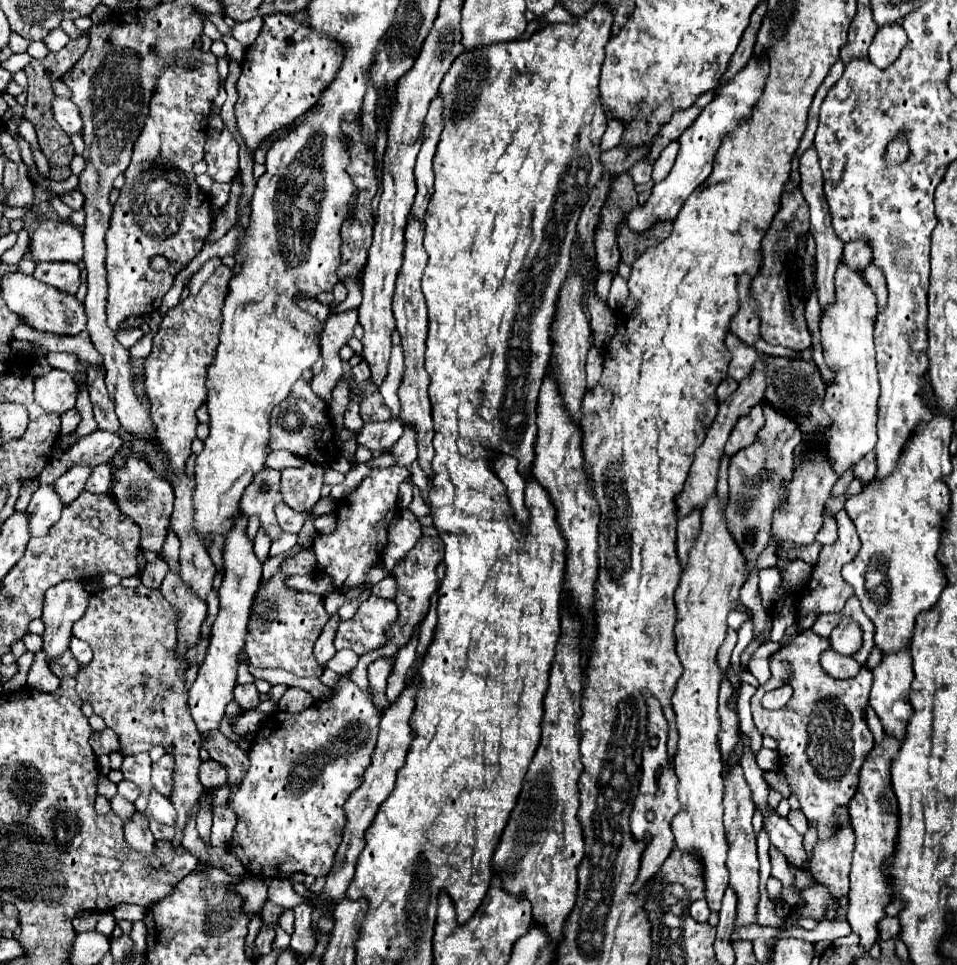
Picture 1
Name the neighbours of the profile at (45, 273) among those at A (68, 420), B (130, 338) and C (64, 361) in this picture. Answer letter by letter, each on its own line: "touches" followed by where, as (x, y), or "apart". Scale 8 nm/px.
A: apart
B: apart
C: apart

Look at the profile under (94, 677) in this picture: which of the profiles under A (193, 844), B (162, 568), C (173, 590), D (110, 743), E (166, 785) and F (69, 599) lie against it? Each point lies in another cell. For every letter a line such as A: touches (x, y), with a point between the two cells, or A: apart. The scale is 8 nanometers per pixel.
A: touches (186, 822)
B: touches (150, 587)
C: touches (176, 623)
D: touches (118, 737)
E: touches (172, 773)
F: touches (82, 615)

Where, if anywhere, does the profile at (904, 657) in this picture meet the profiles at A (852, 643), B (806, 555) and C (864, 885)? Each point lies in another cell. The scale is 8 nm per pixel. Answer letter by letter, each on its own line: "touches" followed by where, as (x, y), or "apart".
A: apart
B: apart
C: touches (893, 736)

